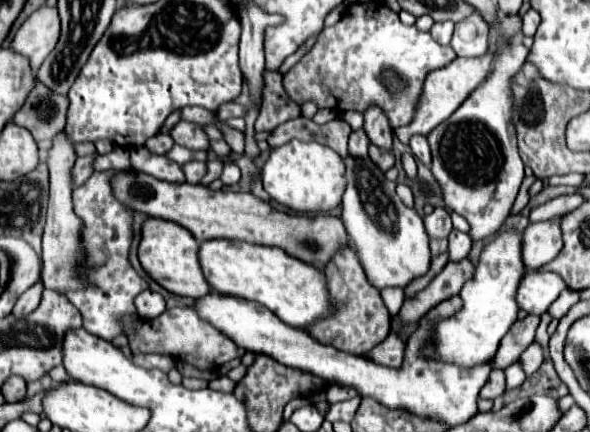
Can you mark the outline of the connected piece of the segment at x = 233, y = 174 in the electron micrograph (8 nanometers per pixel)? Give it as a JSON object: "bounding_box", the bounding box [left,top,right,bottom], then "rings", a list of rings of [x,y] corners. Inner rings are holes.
{"bounding_box":[220,162,240,186],"rings":[[[226,162],[220,180],[224,182],[224,186],[232,186],[232,184],[236,184],[236,182],[240,180],[240,168],[238,168],[234,162]]]}

